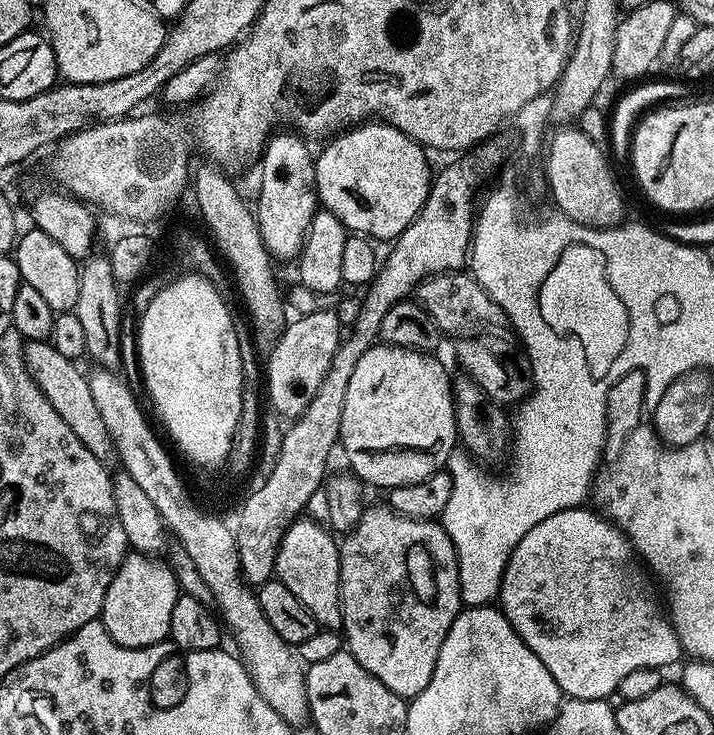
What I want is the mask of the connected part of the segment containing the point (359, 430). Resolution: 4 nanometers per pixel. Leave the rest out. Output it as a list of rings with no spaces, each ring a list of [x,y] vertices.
[[[377,342],[373,344],[362,358],[358,358],[358,366],[354,366],[354,374],[350,378],[350,387],[346,390],[346,406],[342,406],[342,426],[340,427],[339,447],[344,447],[344,452],[348,455],[348,460],[352,463],[351,471],[365,485],[373,484],[376,488],[387,490],[390,488],[401,488],[417,484],[423,480],[428,480],[441,471],[447,465],[448,455],[451,454],[458,444],[456,434],[456,402],[454,399],[454,380],[448,377],[448,372],[444,369],[444,364],[440,360],[435,360],[435,355],[427,352],[416,352],[413,348],[399,348],[393,344]]]

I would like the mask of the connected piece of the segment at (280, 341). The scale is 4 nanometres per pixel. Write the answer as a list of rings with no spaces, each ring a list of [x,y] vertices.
[[[335,311],[319,312],[318,314],[310,314],[309,316],[296,316],[292,321],[285,323],[280,336],[276,340],[276,345],[272,348],[272,353],[268,356],[268,364],[266,360],[266,396],[272,399],[272,404],[287,418],[297,418],[306,410],[306,406],[310,406],[310,402],[314,398],[314,394],[318,394],[318,386],[322,386],[322,378],[326,378],[326,370],[330,370],[330,366],[334,362],[334,354],[338,350],[342,339],[342,325],[339,318],[336,317]]]

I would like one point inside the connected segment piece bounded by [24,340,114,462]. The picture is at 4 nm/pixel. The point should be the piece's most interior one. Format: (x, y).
(66, 387)

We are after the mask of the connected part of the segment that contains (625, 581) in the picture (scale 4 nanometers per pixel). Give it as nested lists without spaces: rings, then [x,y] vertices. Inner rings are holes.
[[[588,506],[571,508],[562,510],[558,514],[550,514],[550,518],[542,518],[542,522],[538,522],[538,526],[534,526],[534,530],[530,530],[530,534],[526,534],[522,542],[518,542],[518,546],[514,546],[514,554],[510,554],[510,560],[506,562],[506,570],[502,574],[498,607],[510,622],[510,626],[514,626],[518,638],[522,638],[522,642],[526,642],[532,654],[540,659],[542,666],[550,670],[553,685],[559,691],[561,688],[565,692],[563,694],[565,697],[574,700],[608,700],[611,692],[613,695],[619,689],[622,678],[626,678],[626,674],[643,668],[667,669],[667,664],[674,663],[679,656],[682,656],[682,649],[678,642],[678,634],[672,629],[671,619],[666,615],[661,601],[660,604],[656,601],[656,592],[652,589],[653,581],[642,567],[628,537],[599,511],[589,508]]]

